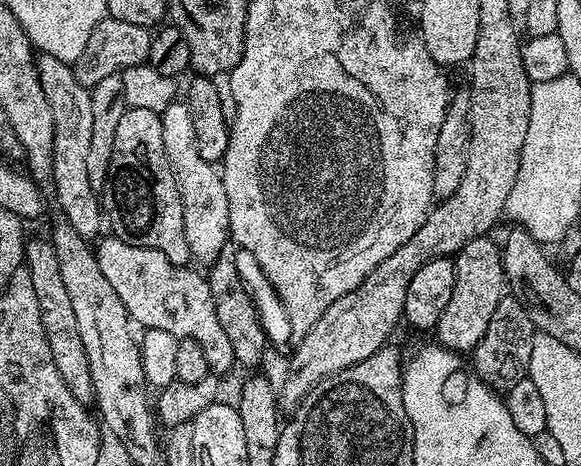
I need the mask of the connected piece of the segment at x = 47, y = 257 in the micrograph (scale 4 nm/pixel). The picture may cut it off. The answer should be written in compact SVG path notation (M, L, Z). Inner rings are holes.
M29 237L24 243L23 265L30 272L34 296L38 296L38 308L42 312L42 328L46 328L46 340L50 344L50 356L58 367L58 376L70 388L70 396L81 402L85 408L93 405L94 380L90 378L90 360L86 360L86 347L82 345L82 335L78 332L78 320L66 293L62 272L58 272L58 252L47 237Z

